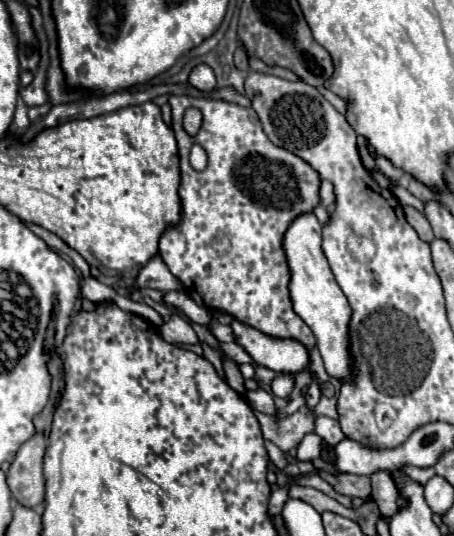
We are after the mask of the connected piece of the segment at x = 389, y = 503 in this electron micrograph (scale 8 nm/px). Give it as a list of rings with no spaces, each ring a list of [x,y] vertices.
[[[380,471],[370,477],[372,479],[372,499],[376,501],[378,509],[382,515],[392,517],[398,513],[396,497],[398,497],[398,487],[388,471]]]

